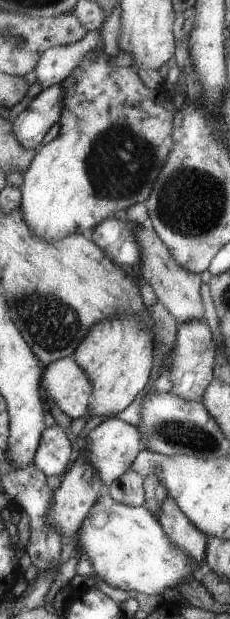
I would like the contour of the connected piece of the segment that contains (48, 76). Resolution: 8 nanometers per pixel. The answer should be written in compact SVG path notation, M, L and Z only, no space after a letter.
M94 29L75 44L56 46L45 51L34 68L37 82L43 89L60 85L88 52L96 50L100 42L101 34L98 29Z

